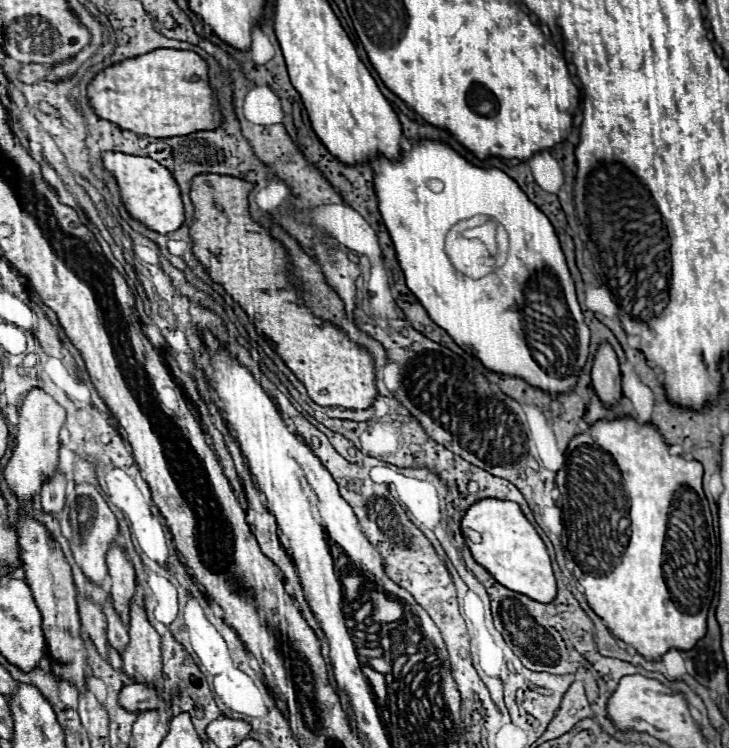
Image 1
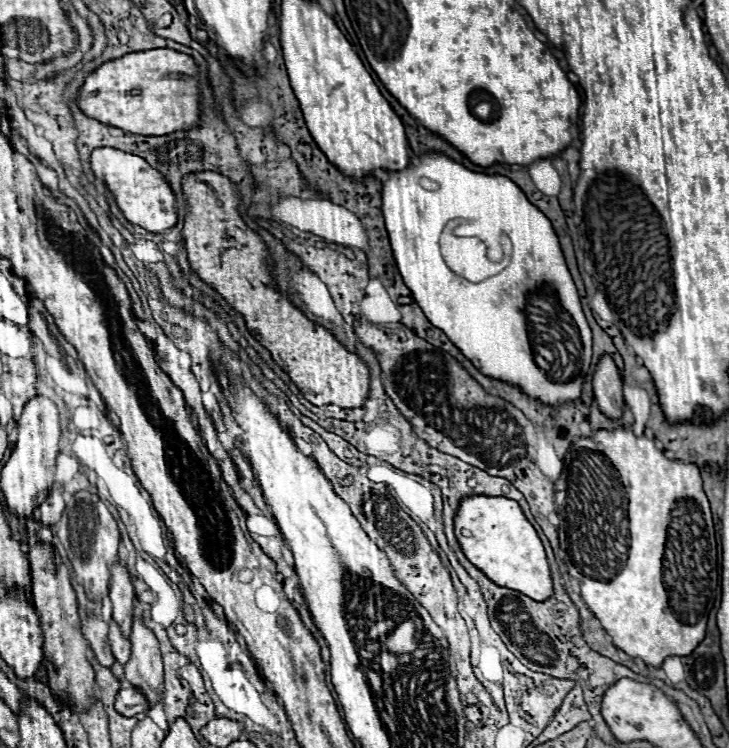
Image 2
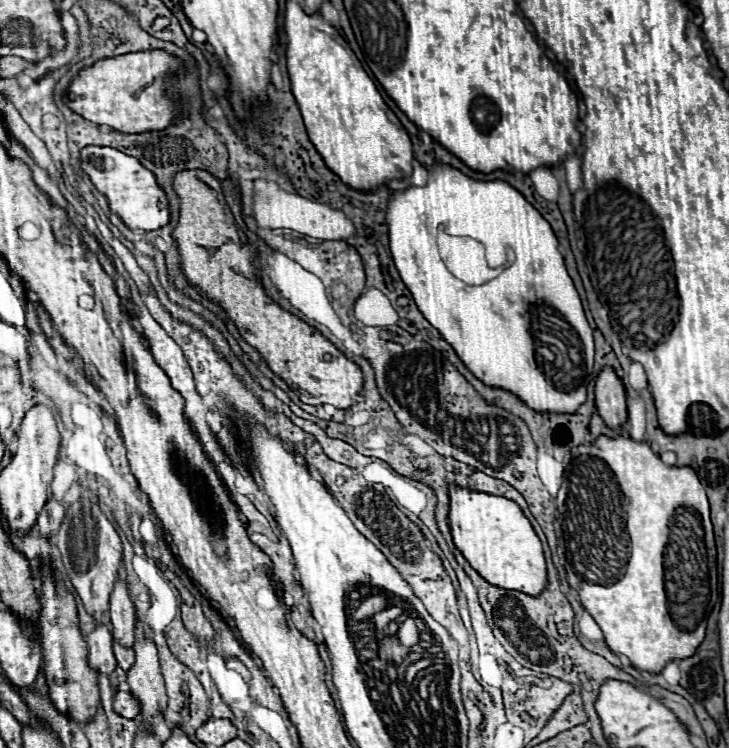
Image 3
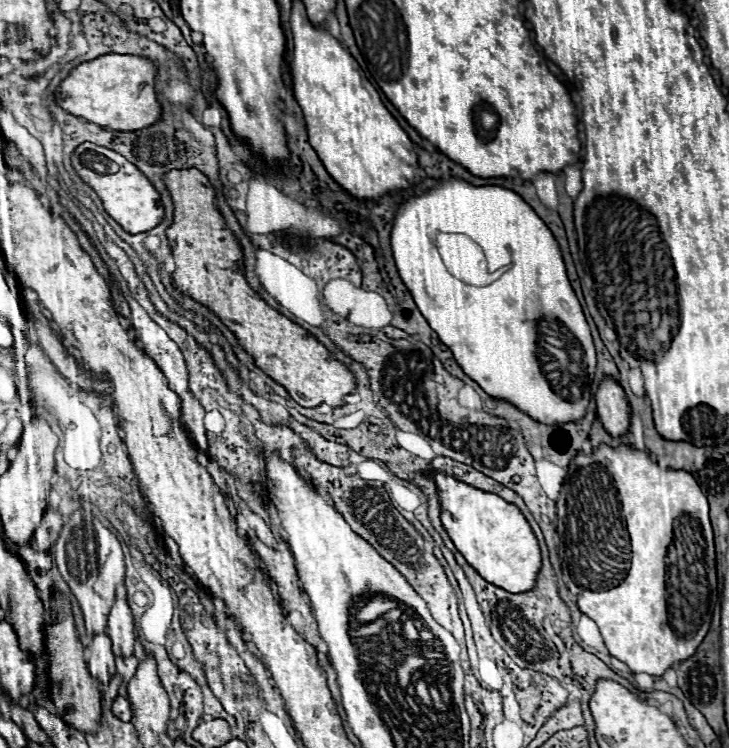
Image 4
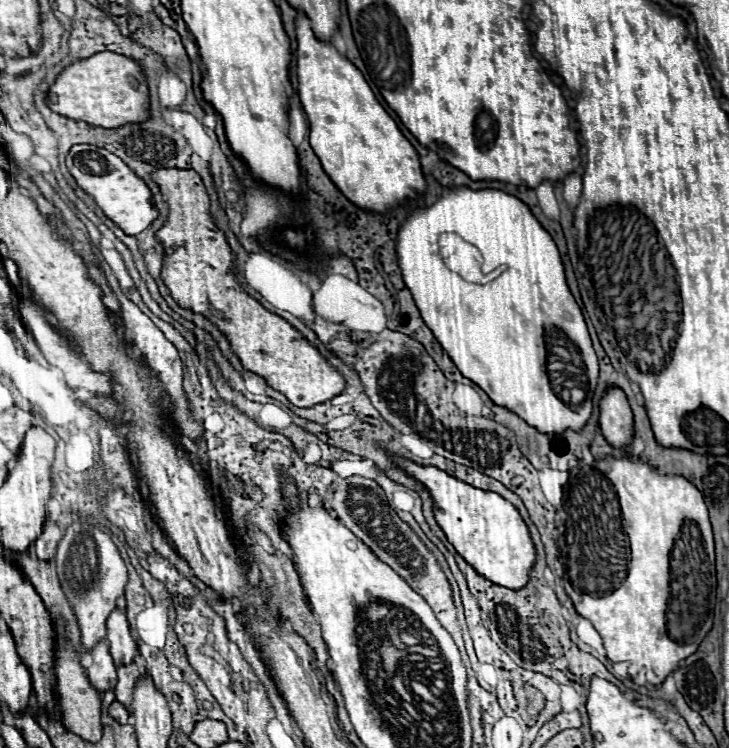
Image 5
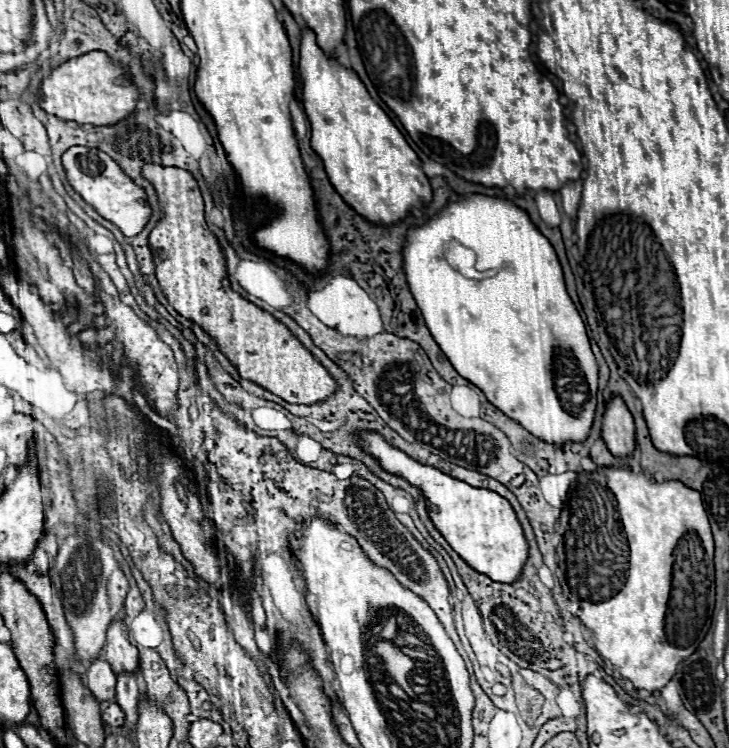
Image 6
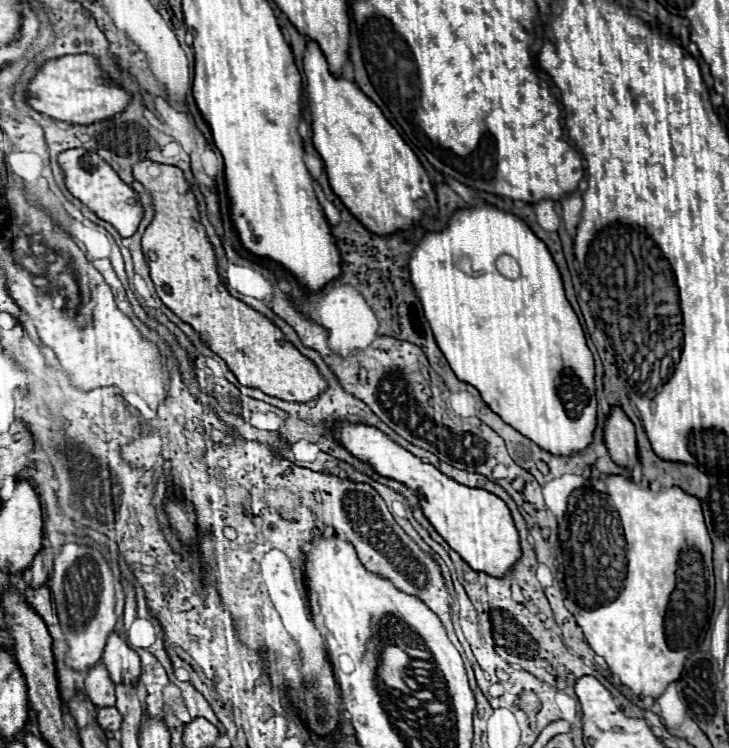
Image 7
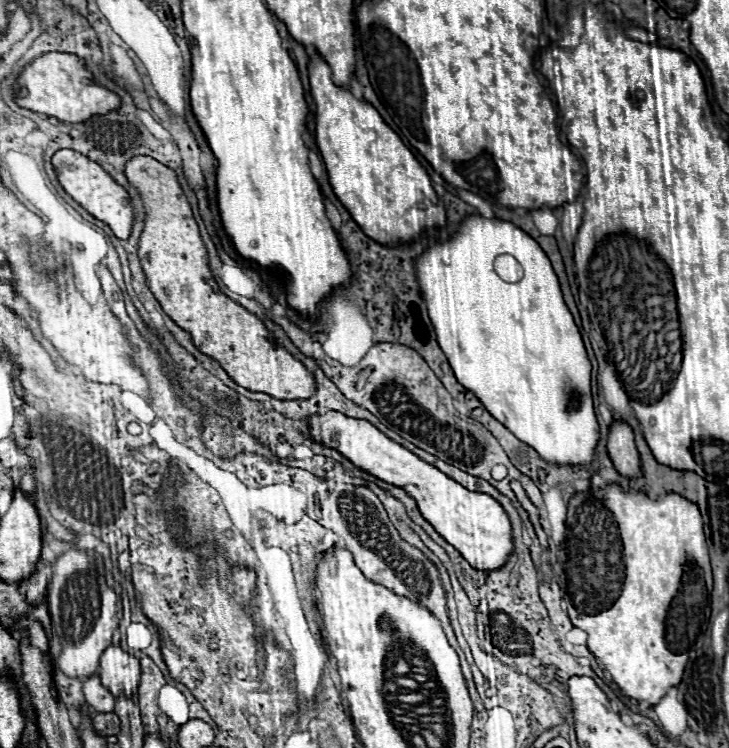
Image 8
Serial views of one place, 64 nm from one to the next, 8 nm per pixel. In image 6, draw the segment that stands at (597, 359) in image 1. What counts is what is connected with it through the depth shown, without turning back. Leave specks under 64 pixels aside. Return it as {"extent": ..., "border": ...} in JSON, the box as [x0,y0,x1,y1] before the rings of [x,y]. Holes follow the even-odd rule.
{"extent":[602,396,634,456],"border":[[[612,396],[606,402],[602,438],[614,456],[630,456],[634,452],[634,420],[622,396]]]}

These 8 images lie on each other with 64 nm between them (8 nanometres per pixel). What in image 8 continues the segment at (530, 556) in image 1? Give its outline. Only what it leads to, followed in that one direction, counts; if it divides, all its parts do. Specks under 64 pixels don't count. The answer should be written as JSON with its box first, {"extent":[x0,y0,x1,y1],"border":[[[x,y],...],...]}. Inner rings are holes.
{"extent":[306,412,514,570],"border":[[[328,412],[308,418],[306,422],[306,434],[314,442],[336,448],[362,470],[374,474],[384,482],[404,488],[418,502],[422,516],[448,544],[452,544],[464,556],[470,566],[474,566],[476,570],[500,570],[508,562],[510,554],[514,552],[512,526],[506,510],[498,500],[482,492],[466,490],[462,484],[454,482],[436,466],[424,462],[404,446],[396,444],[366,420],[348,418],[340,412]]]}

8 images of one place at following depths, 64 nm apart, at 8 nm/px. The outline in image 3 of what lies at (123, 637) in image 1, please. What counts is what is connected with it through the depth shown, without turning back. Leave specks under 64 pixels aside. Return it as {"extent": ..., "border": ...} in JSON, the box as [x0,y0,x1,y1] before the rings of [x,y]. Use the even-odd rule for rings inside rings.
{"extent":[112,640,134,670],"border":[[[114,640],[114,646],[112,646],[112,648],[114,648],[114,656],[116,656],[116,660],[118,660],[118,666],[120,666],[122,670],[130,670],[130,666],[134,664],[134,650],[118,644],[116,640]]]}

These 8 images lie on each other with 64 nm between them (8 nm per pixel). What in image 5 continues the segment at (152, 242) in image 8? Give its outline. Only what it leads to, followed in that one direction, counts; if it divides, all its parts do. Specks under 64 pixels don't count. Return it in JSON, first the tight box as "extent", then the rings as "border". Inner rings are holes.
{"extent":[152,168,346,408],"border":[[[164,168],[156,170],[152,178],[158,182],[164,200],[170,208],[168,222],[156,234],[170,254],[172,264],[162,268],[162,278],[172,292],[172,298],[182,306],[210,318],[230,340],[232,350],[242,360],[244,368],[260,374],[266,382],[286,394],[286,398],[300,406],[312,408],[328,402],[346,390],[342,374],[328,364],[328,360],[284,318],[268,312],[258,300],[244,292],[234,274],[234,254],[226,234],[218,230],[210,216],[210,196],[202,178],[194,170]]]}

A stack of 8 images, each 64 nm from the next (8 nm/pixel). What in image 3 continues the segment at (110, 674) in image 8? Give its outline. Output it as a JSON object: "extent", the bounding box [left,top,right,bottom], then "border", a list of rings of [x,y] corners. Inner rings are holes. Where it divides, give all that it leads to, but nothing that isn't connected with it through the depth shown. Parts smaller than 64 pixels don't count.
{"extent":[110,578,134,646],"border":[[[118,578],[116,586],[110,594],[110,618],[112,618],[112,632],[114,638],[122,646],[132,646],[134,644],[134,602],[128,592],[128,584]]]}

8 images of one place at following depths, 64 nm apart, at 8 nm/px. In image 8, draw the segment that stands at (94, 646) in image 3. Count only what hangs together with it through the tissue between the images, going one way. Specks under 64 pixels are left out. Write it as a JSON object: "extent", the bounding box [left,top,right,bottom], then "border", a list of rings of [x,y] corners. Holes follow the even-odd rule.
{"extent":[84,672,114,712],"border":[[[96,672],[88,680],[84,680],[84,698],[86,704],[92,708],[92,712],[112,712],[114,710],[114,696],[106,686],[102,686],[100,674]]]}

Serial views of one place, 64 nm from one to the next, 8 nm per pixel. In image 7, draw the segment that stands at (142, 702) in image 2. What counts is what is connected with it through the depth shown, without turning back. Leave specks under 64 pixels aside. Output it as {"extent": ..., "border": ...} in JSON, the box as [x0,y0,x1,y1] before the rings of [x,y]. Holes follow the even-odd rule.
{"extent":[98,706,122,730],"border":[[[110,706],[110,708],[100,708],[98,710],[98,724],[104,728],[104,730],[118,730],[120,724],[122,724],[122,716],[120,712],[116,710],[116,706]]]}

